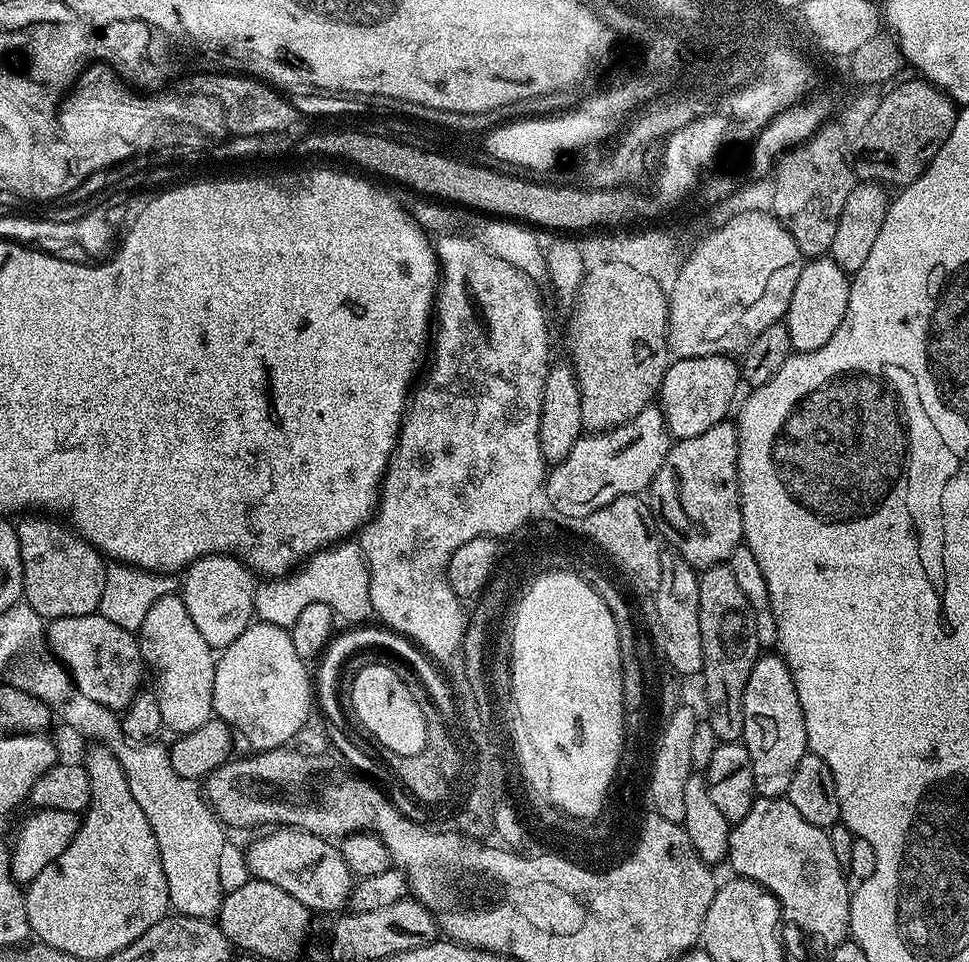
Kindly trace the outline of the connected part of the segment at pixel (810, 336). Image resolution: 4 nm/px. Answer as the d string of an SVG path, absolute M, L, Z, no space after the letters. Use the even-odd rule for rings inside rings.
M812 258L805 263L802 274L798 274L798 286L794 286L794 298L790 298L786 317L790 342L797 353L818 350L834 338L834 330L842 326L851 289L849 273L843 272L831 258Z

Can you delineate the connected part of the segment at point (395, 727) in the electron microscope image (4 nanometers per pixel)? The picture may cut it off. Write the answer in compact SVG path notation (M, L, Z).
M384 664L366 665L352 680L352 708L356 711L357 718L360 719L359 727L381 746L385 753L419 756L421 750L428 746L426 718L422 718L422 710L418 707L418 702L414 702L410 690L406 690L406 682L398 678L395 667L387 668Z

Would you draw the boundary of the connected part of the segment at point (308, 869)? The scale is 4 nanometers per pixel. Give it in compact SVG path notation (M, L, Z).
M276 826L265 832L268 833L247 846L244 853L249 877L273 883L296 898L312 914L336 914L349 907L354 877L350 866L346 866L346 858L342 858L339 847L331 839L287 826Z

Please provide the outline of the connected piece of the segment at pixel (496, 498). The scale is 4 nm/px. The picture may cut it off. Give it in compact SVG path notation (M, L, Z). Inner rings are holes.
M441 235L434 244L436 259L440 262L441 277L436 294L434 343L430 348L430 359L427 361L422 379L411 393L404 423L400 425L400 440L392 452L392 460L384 474L384 483L380 486L380 503L376 505L376 515L358 533L358 543L368 567L368 593L375 619L380 619L377 621L383 622L393 632L407 637L413 645L421 644L429 652L427 655L436 662L450 659L455 652L457 655L464 647L466 619L464 620L464 612L460 609L462 600L454 594L454 590L450 590L448 581L448 567L450 558L454 558L454 550L458 550L458 546L466 546L470 538L501 538L500 536L508 536L511 532L519 533L524 525L533 519L533 515L528 511L529 505L534 504L531 501L533 492L546 482L546 461L540 445L540 419L546 374L550 367L548 320L544 317L543 306L540 305L537 281L522 270L510 266L510 262L491 253L479 239L448 235Z

